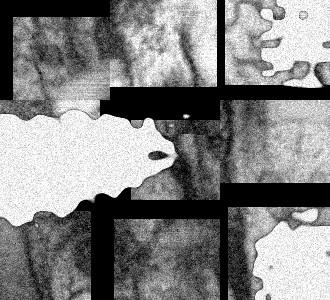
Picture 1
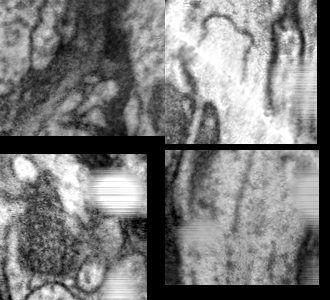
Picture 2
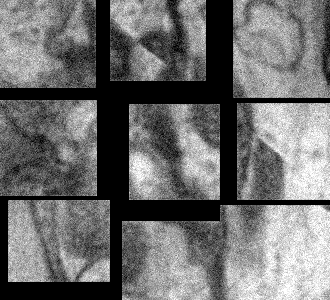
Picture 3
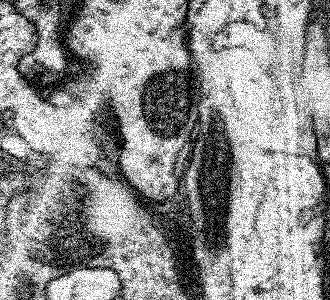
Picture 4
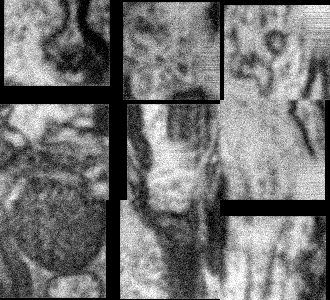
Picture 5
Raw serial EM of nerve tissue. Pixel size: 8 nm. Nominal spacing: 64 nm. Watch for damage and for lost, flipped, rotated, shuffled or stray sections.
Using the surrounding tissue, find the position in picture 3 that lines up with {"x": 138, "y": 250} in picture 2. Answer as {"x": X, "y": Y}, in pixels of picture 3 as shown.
{"x": 202, "y": 262}

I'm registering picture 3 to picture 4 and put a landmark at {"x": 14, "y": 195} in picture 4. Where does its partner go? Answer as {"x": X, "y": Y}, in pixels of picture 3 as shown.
{"x": 39, "y": 182}

